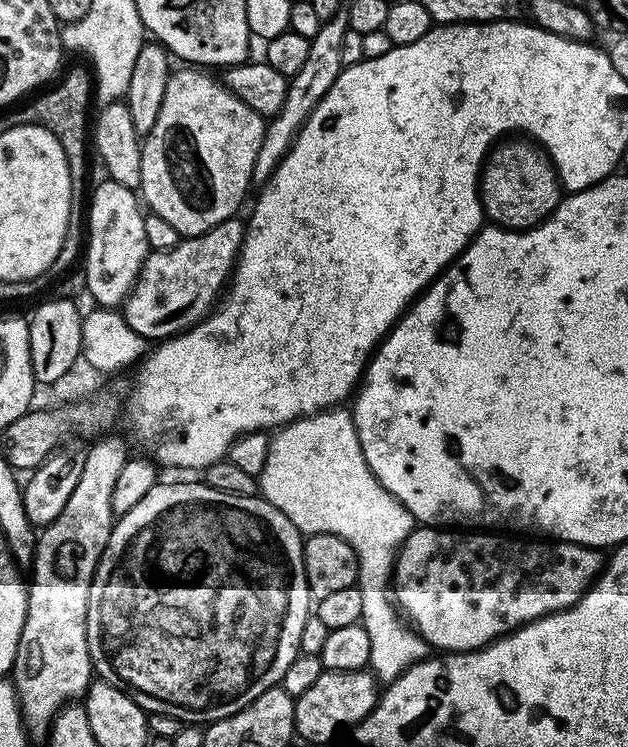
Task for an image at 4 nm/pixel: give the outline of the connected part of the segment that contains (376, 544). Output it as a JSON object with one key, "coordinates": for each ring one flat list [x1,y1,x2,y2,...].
{"coordinates":[[337,406,285,424,271,437,258,488,263,499,282,510,300,533,337,536,356,551,362,594,360,619,370,634,370,671,377,681,396,680,412,664,425,659,430,652,428,645,399,620,397,605,388,601,388,579,393,579,400,545,412,533,414,521,374,478,362,454,351,411]]}

